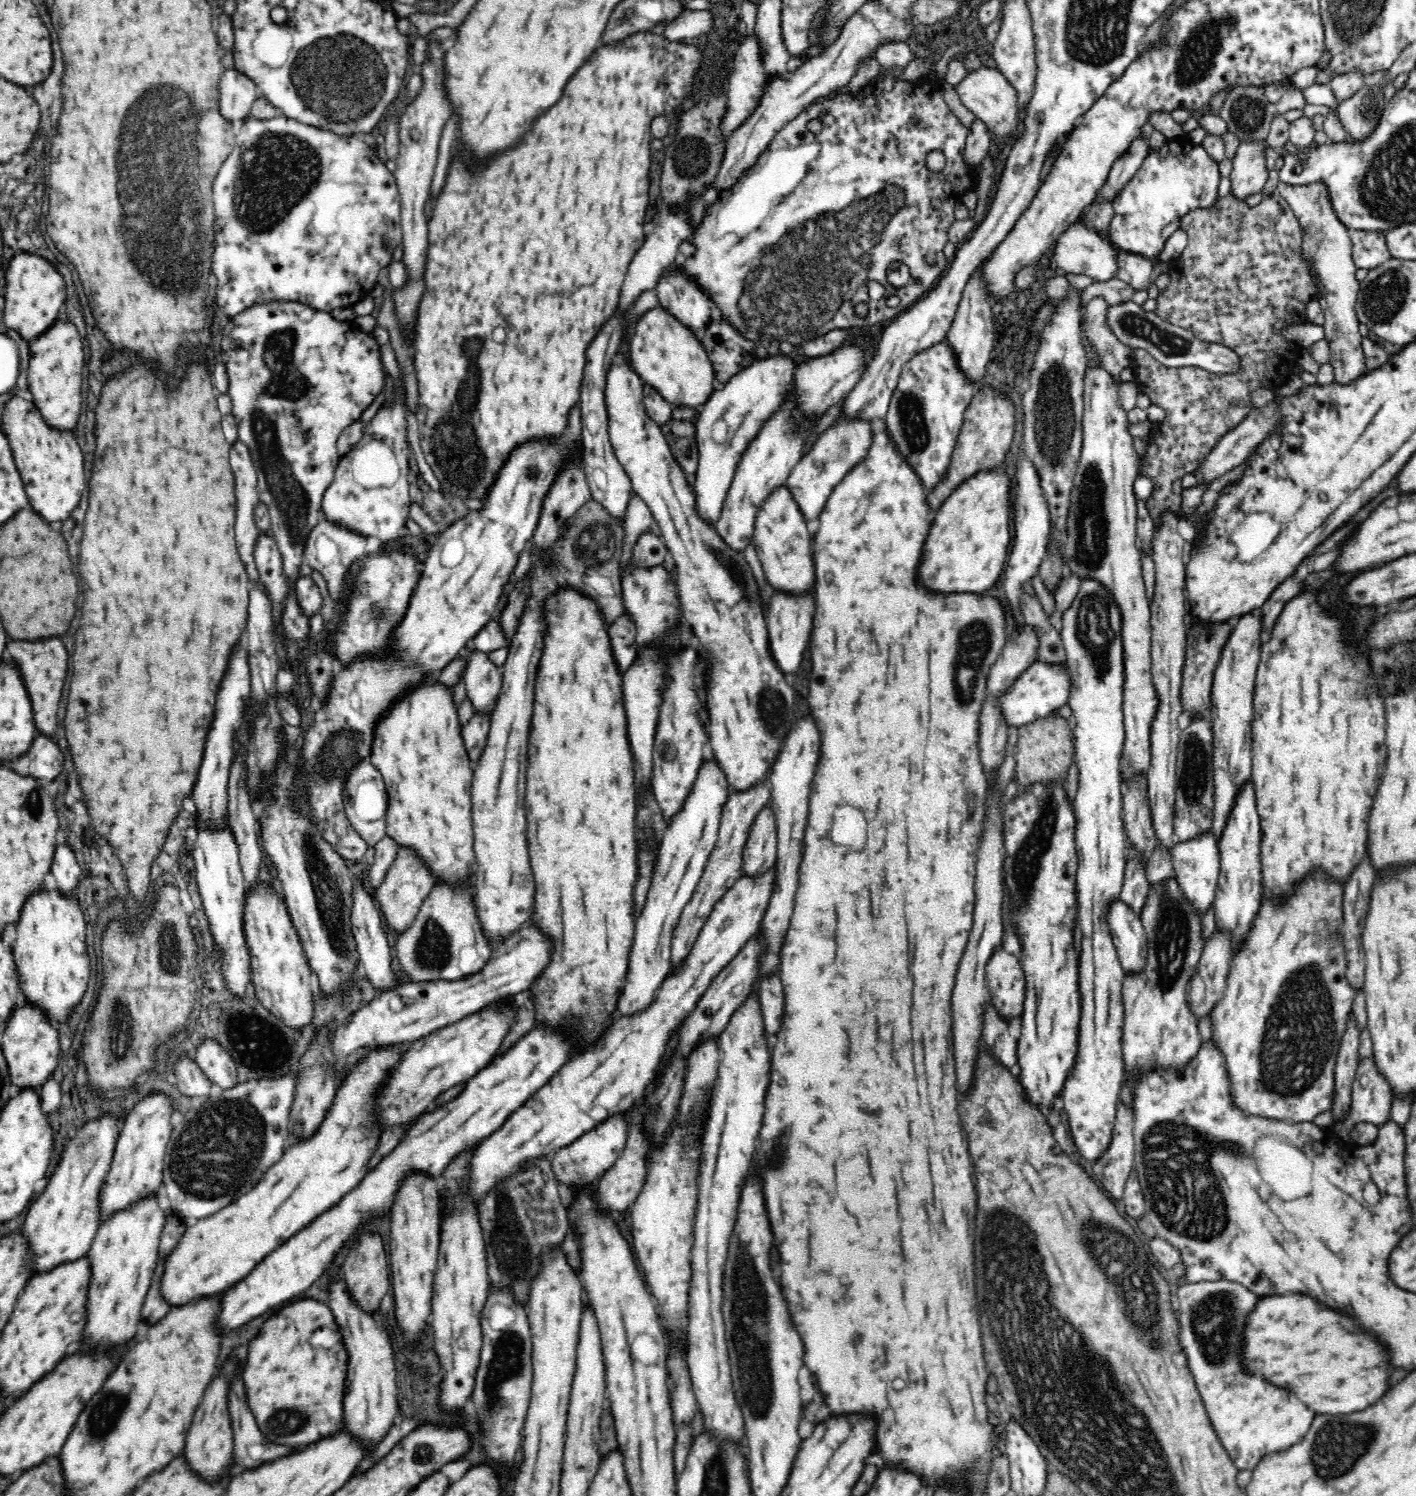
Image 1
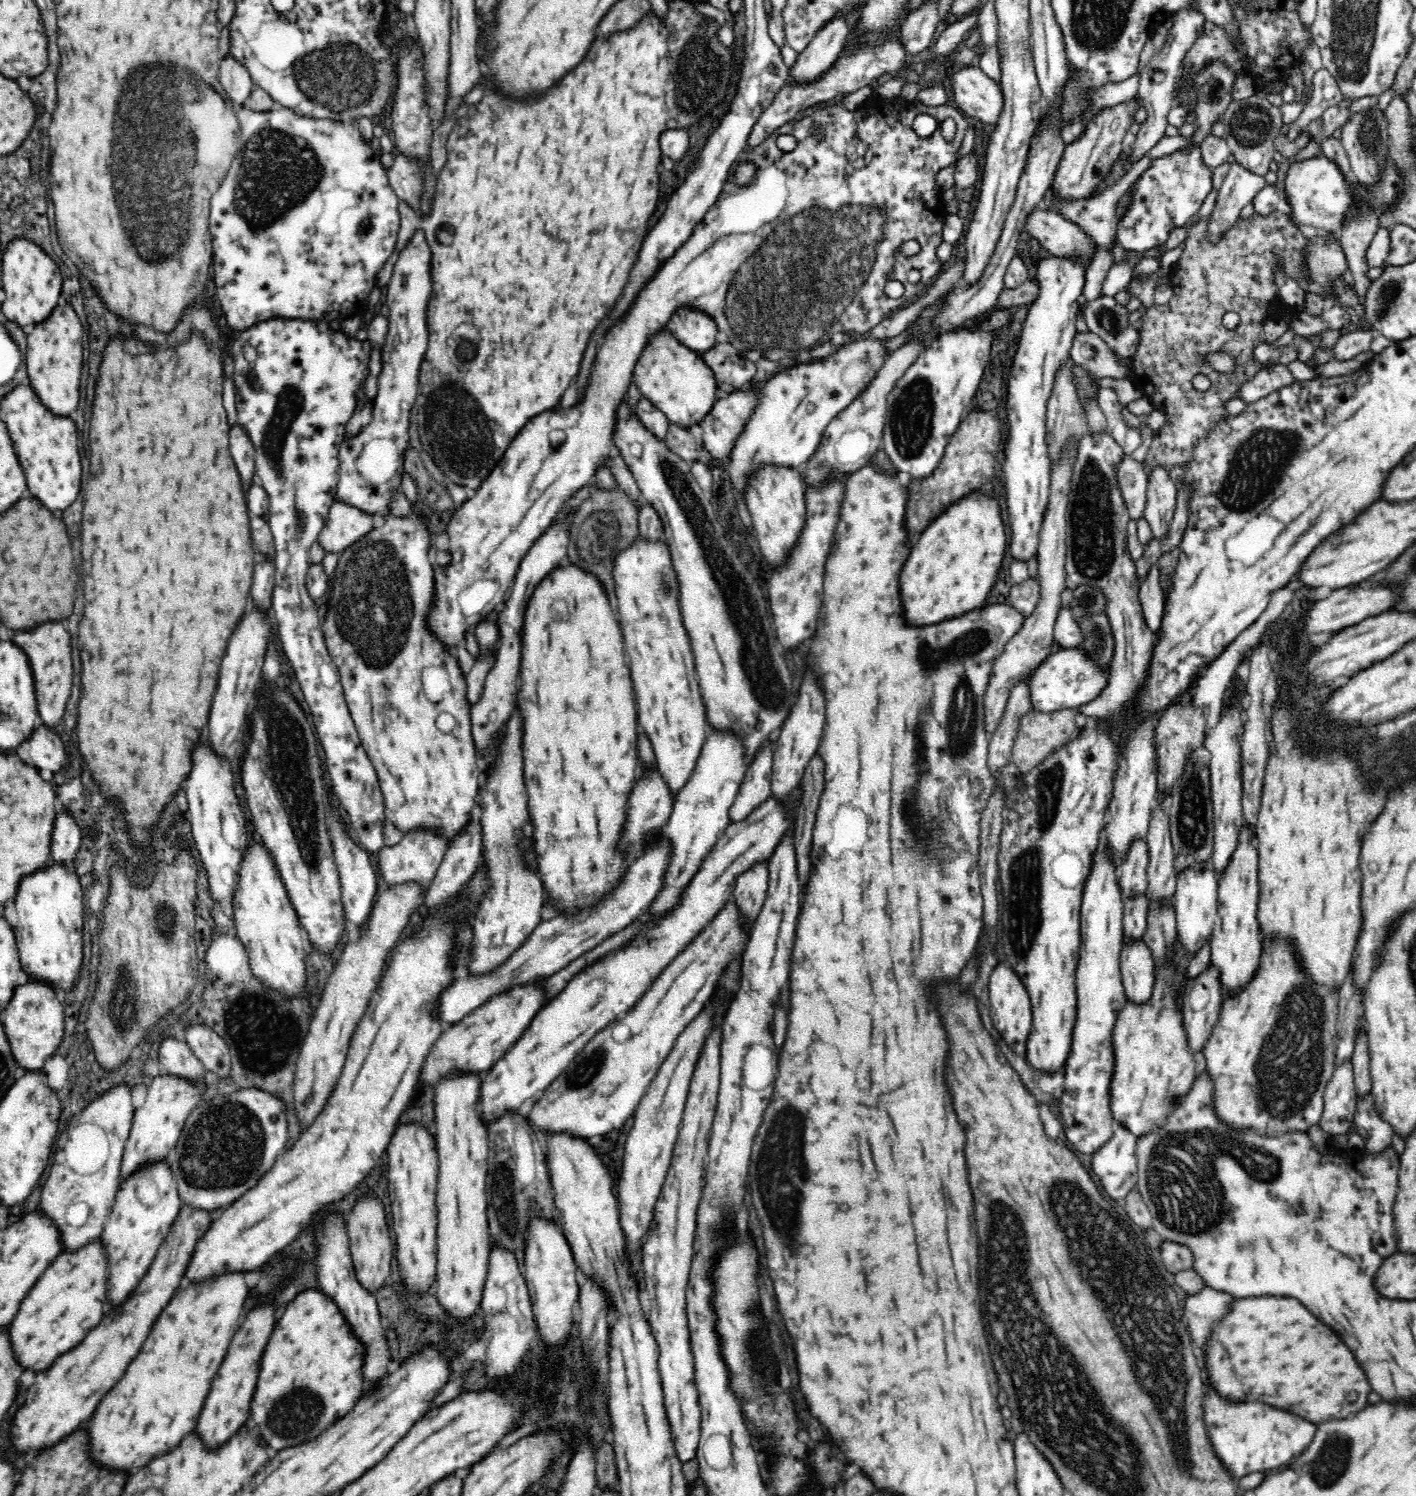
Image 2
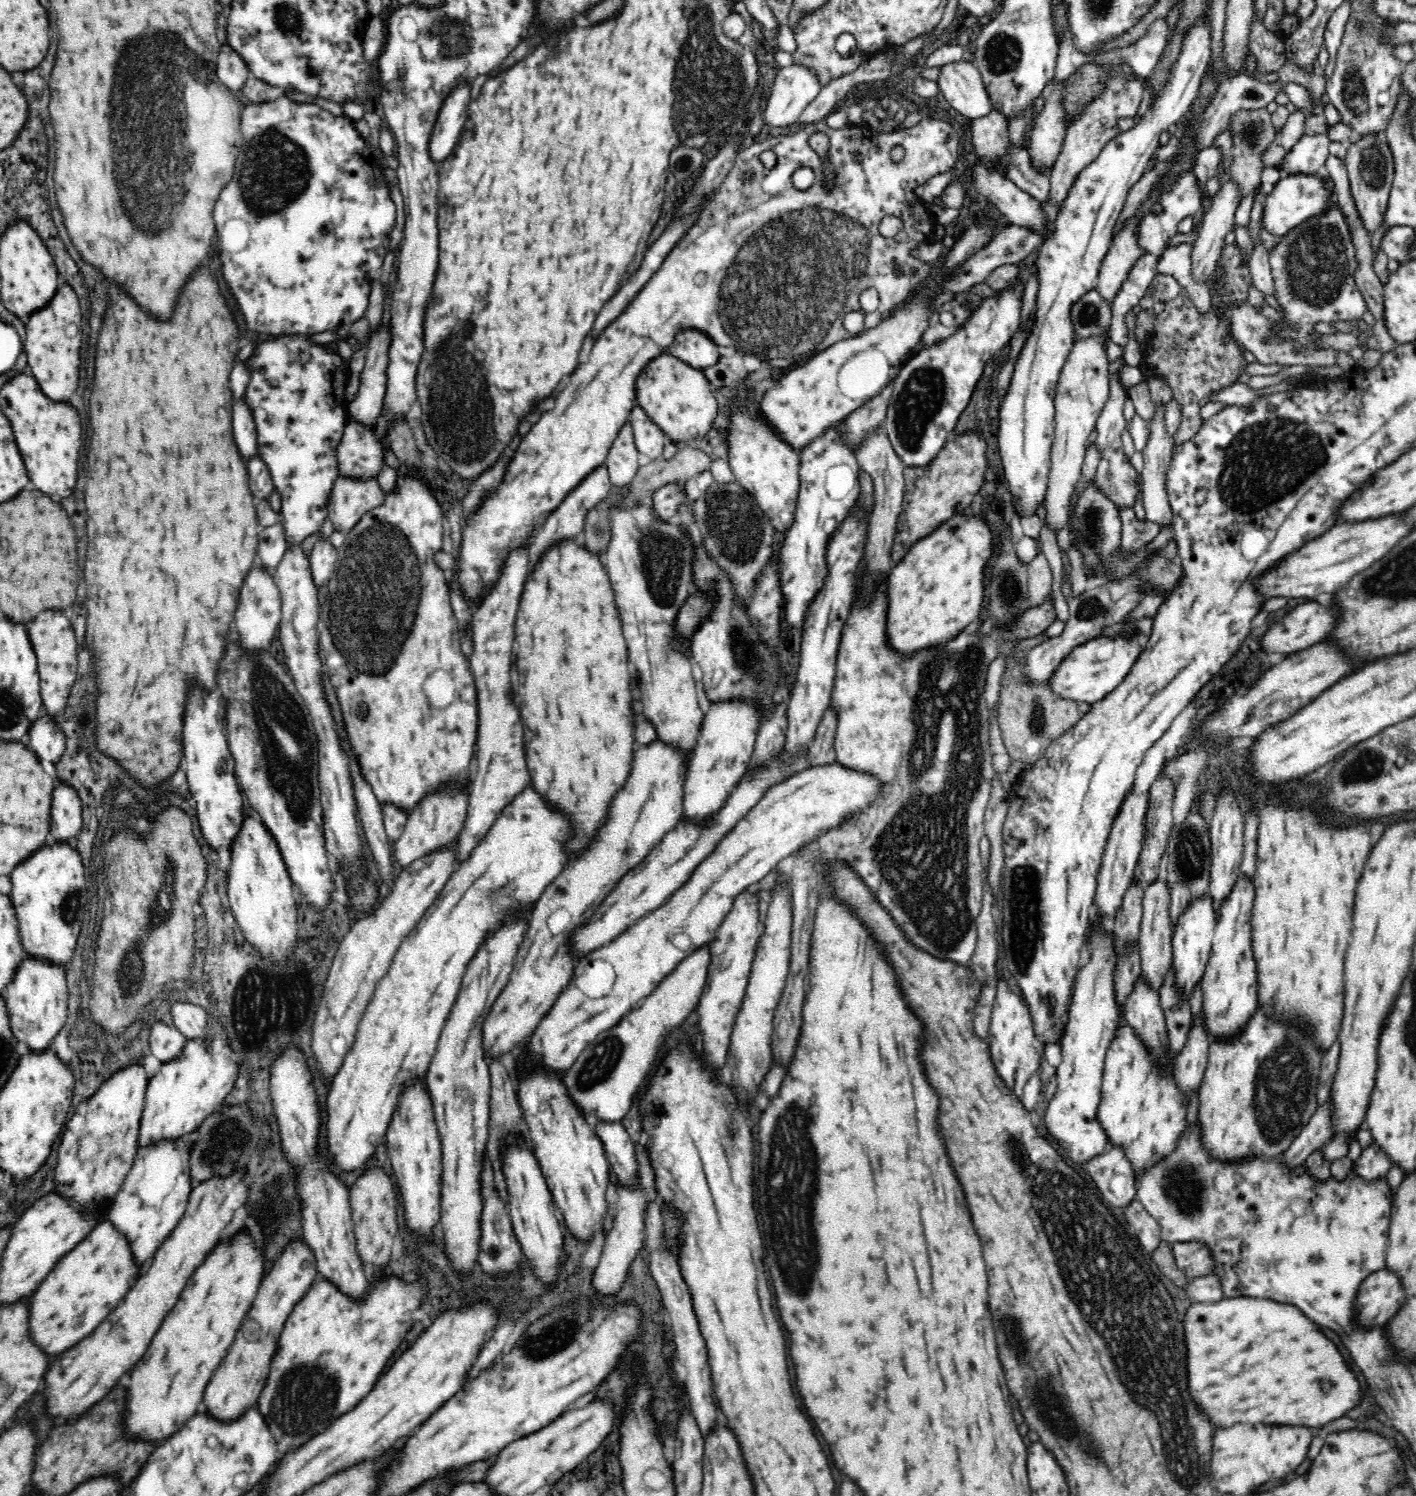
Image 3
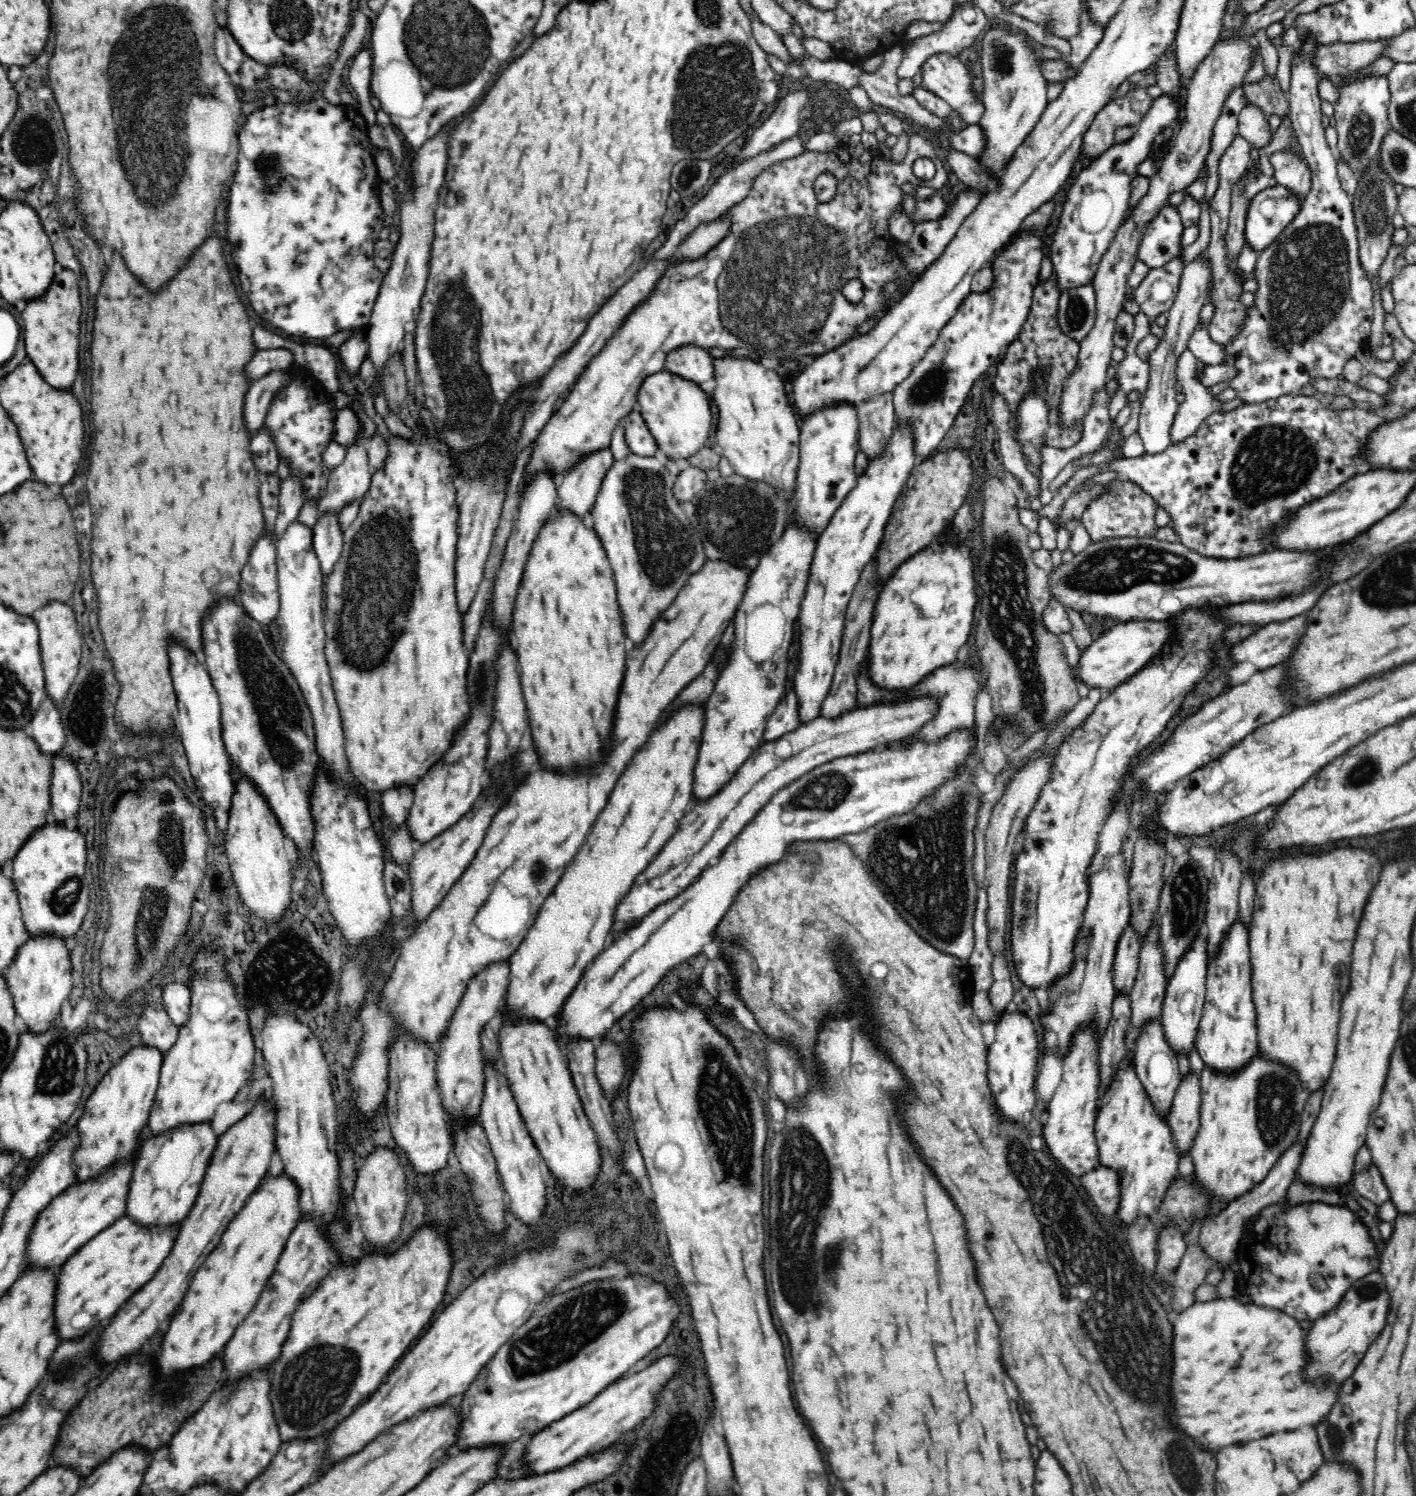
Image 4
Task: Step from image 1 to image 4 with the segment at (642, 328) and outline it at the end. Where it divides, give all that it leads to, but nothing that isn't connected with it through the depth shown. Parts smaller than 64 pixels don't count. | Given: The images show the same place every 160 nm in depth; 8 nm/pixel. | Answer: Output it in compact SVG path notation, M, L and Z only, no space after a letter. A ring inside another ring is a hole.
M658 371L644 379L637 394L637 402L640 404L639 412L658 445L662 459L685 465L686 460L708 444L712 408L710 399L700 389L700 385L670 371Z

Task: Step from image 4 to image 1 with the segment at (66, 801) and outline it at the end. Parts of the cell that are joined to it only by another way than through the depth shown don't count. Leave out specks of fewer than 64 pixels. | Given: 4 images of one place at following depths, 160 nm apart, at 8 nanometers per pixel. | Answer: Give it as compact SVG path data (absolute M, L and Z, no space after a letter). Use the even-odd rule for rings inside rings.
M67 840L56 848L54 864L52 864L51 868L54 878L56 878L58 888L64 894L74 895L76 884L80 880L82 871L74 849L67 843Z

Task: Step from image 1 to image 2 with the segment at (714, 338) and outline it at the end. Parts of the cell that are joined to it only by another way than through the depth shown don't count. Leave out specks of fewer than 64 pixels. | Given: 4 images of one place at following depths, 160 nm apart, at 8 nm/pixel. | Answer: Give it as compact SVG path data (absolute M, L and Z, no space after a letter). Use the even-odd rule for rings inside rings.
M722 339L701 357L712 369L720 395L742 389L751 382L757 371L755 363L746 357L745 352L740 352Z

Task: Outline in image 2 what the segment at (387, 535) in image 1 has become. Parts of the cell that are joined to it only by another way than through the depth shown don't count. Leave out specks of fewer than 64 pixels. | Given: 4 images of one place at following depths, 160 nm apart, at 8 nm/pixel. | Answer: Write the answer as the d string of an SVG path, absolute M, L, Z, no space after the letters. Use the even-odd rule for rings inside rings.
M417 229L414 234L412 234L412 238L408 240L408 244L400 250L399 257L393 267L393 273L386 285L386 289L388 290L388 298L386 301L386 305L388 307L389 313L387 315L388 321L388 332L386 332L386 338L384 340L384 344L381 348L381 372L379 377L377 378L377 395L374 398L374 406L373 406L373 417L371 418L370 424L365 426L363 430L352 437L346 437L344 442L340 445L339 448L339 479L337 482L337 491L335 494L335 500L341 500L350 506L355 506L355 508L359 508L368 514L378 514L378 516L386 514L388 515L388 509L390 504L390 498L392 498L392 490L396 490L396 488L400 488L400 476L402 476L402 472L405 472L403 469L404 462L404 450L406 450L406 446L409 444L409 426L410 426L410 411L414 408L414 404L416 404L416 399L419 391L419 370L423 361L423 358L426 354L426 349L429 343L429 326L427 325L427 314L426 309L428 306L428 301L430 300L433 292L433 284L432 284L432 275L431 275L431 258L432 258L432 249L428 244L425 232L422 229Z

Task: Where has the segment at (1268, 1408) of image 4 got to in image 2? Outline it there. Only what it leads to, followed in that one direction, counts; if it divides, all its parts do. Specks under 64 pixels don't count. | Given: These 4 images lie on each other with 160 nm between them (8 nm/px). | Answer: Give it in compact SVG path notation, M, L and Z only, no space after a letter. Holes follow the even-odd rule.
M1266 1296L1236 1300L1230 1314L1226 1314L1226 1318L1218 1326L1214 1326L1204 1350L1204 1360L1208 1380L1212 1388L1222 1394L1222 1398L1230 1398L1232 1402L1266 1402L1278 1406L1280 1410L1290 1410L1292 1414L1298 1414L1308 1422L1346 1418L1348 1414L1354 1414L1366 1406L1366 1398L1372 1390L1352 1352L1328 1326L1316 1320L1294 1298ZM1350 1392L1358 1394L1358 1400L1354 1404L1346 1400Z

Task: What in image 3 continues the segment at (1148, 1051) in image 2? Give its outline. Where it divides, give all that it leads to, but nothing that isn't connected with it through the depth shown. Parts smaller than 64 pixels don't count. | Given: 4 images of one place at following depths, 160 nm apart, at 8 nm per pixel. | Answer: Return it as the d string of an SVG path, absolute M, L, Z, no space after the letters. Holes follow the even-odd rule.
M1130 1025L1117 1029L1105 1056L1097 1118L1110 1147L1122 1150L1130 1161L1137 1188L1148 1169L1174 1153L1179 1138L1187 1129L1188 1099L1180 1093L1172 1078L1173 1069L1164 1073L1152 1065L1152 1057Z

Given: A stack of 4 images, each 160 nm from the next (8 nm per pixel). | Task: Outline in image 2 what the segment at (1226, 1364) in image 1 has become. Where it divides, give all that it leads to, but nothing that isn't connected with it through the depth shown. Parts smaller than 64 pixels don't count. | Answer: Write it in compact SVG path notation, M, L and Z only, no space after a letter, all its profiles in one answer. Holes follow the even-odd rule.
M1210 1287L1197 1295L1187 1296L1184 1314L1188 1318L1188 1326L1190 1326L1190 1332L1192 1332L1192 1338L1194 1338L1194 1346L1198 1350L1204 1348L1212 1326L1222 1320L1222 1316L1228 1312L1228 1308L1234 1300L1236 1300L1236 1297ZM1214 1390L1206 1394L1204 1406L1210 1445L1222 1467L1238 1480L1247 1474L1274 1470L1290 1462L1306 1450L1316 1432L1316 1426L1300 1416L1276 1410L1266 1404L1232 1404L1220 1398Z

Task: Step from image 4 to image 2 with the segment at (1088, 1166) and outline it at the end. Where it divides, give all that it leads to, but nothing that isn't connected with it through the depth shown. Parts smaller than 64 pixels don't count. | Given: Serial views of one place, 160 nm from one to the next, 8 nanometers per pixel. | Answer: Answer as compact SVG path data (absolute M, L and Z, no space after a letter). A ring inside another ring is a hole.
M1104 840L1094 853L1091 873L1086 879L1083 890L1081 909L1079 910L1081 925L1081 946L1079 948L1079 959L1076 971L1076 1022L1072 1028L1072 1044L1070 1044L1070 1054L1064 1062L1064 1082L1062 1086L1062 1096L1058 1098L1058 1112L1064 1128L1064 1135L1070 1144L1083 1154L1092 1155L1096 1150L1106 1145L1114 1133L1115 1119L1110 1113L1110 1097L1108 1096L1108 1086L1114 1070L1114 1057L1112 1054L1112 1030L1118 1015L1123 1006L1127 1003L1124 994L1124 985L1121 977L1120 957L1124 942L1123 933L1123 900L1120 895L1116 878L1116 865L1112 863L1112 857L1108 853L1108 847L1103 846Z

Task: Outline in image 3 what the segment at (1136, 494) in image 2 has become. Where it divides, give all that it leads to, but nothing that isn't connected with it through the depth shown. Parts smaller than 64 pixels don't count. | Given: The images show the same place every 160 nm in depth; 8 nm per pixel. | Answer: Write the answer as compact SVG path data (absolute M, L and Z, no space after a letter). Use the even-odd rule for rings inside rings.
M1123 357L1112 360L1109 364L1109 397L1104 408L1100 411L1094 436L1091 439L1094 442L1094 446L1098 447L1102 455L1102 458L1097 464L1097 471L1092 479L1092 483L1094 483L1096 489L1100 489L1106 495L1106 498L1110 499L1117 507L1129 506L1133 508L1134 502L1136 502L1136 492L1138 492L1136 471L1124 459L1124 446L1121 440L1126 421L1122 415L1122 406L1124 406L1124 400L1127 397L1127 387L1123 385L1119 372L1124 365L1126 364Z

